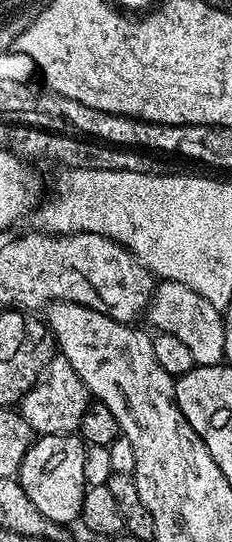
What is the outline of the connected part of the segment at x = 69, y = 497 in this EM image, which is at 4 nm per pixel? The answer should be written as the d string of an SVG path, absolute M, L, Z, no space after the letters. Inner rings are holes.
M76 433L42 434L31 444L19 471L23 492L31 496L31 504L47 516L47 520L62 524L76 523L81 516L83 496L87 489L83 474L86 443Z

